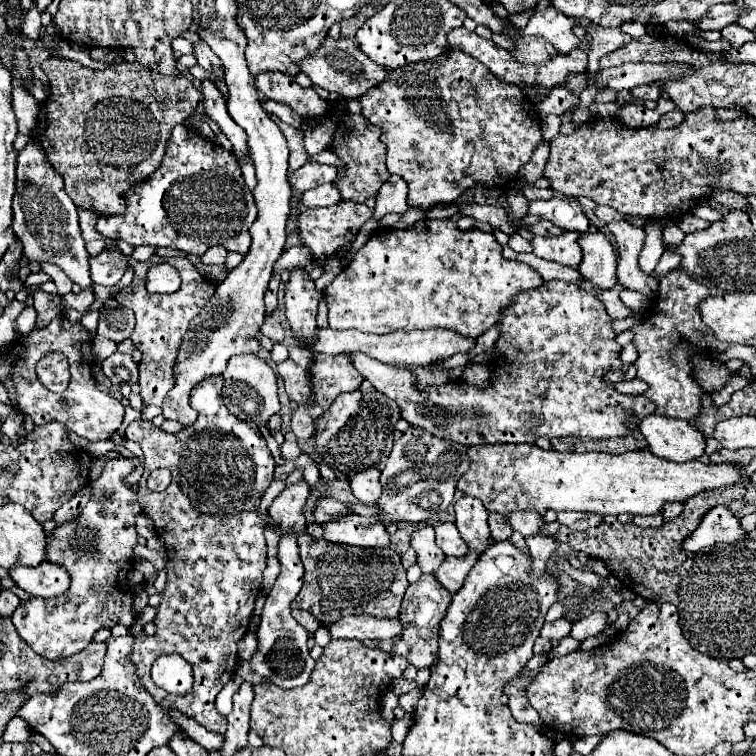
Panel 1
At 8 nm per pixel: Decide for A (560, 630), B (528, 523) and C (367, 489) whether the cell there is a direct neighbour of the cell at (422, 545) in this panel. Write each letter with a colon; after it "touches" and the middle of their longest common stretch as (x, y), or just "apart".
A: apart
B: apart
C: apart

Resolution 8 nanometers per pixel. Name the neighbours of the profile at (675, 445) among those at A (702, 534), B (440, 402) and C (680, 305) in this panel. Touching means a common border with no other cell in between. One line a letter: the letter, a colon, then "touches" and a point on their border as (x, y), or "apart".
A: apart
B: touches (646, 416)
C: touches (673, 418)

